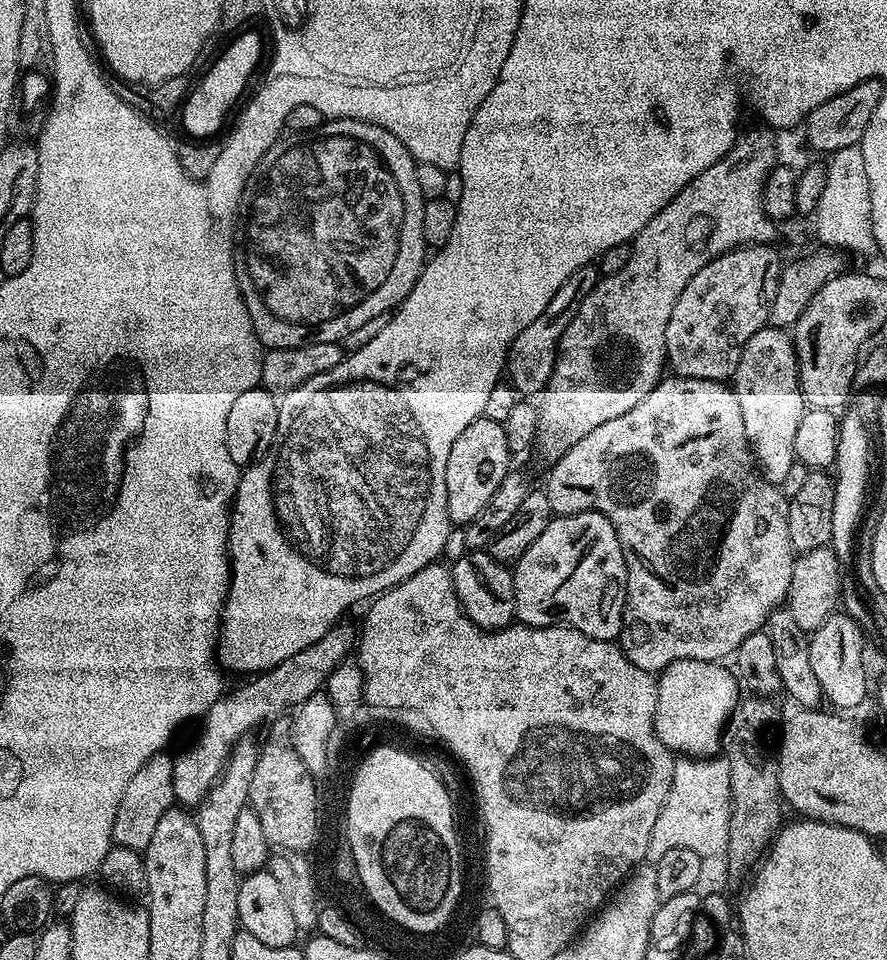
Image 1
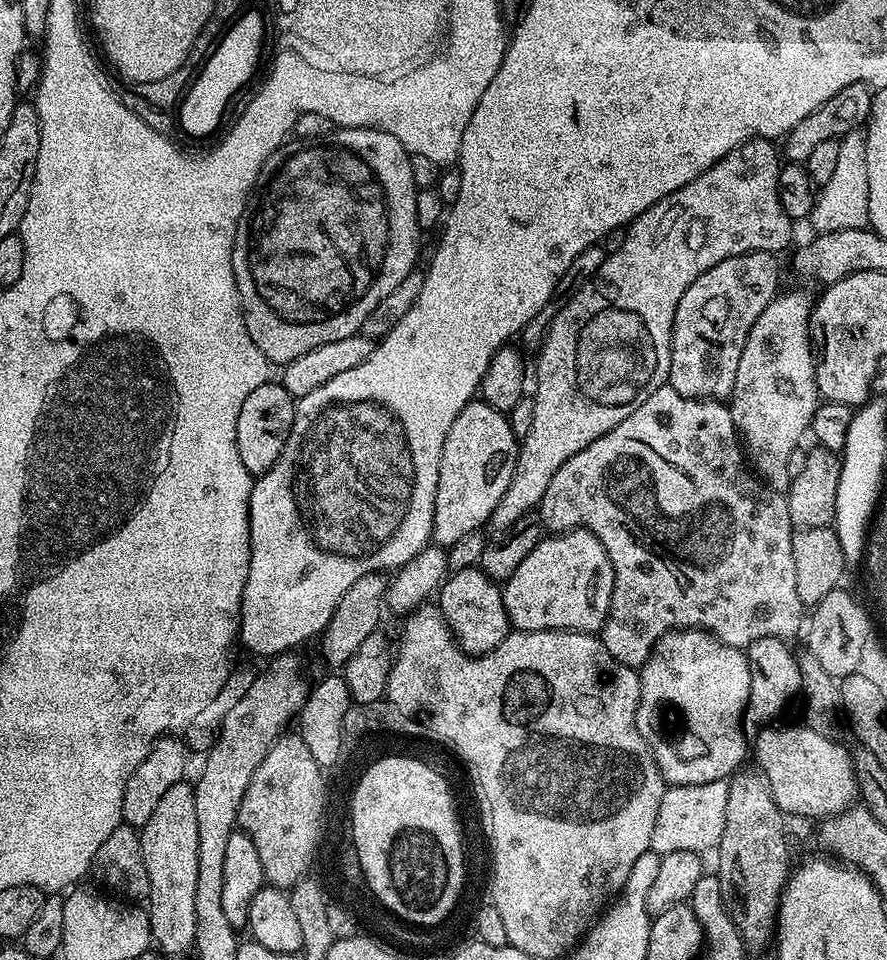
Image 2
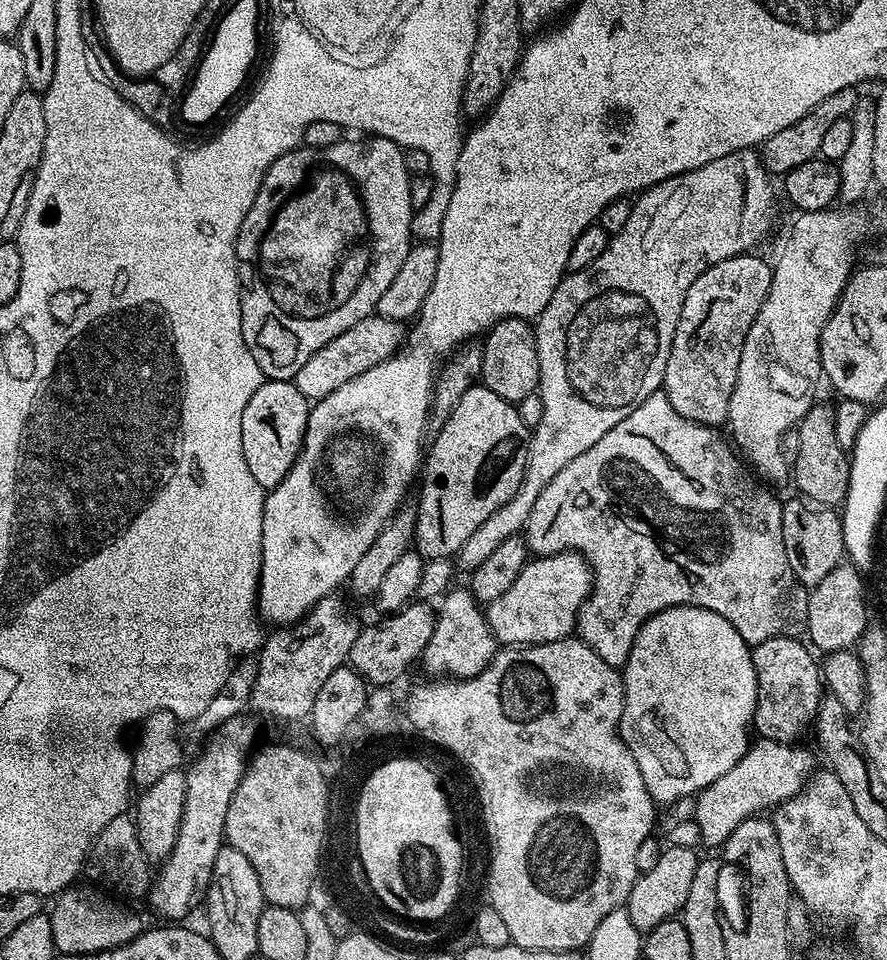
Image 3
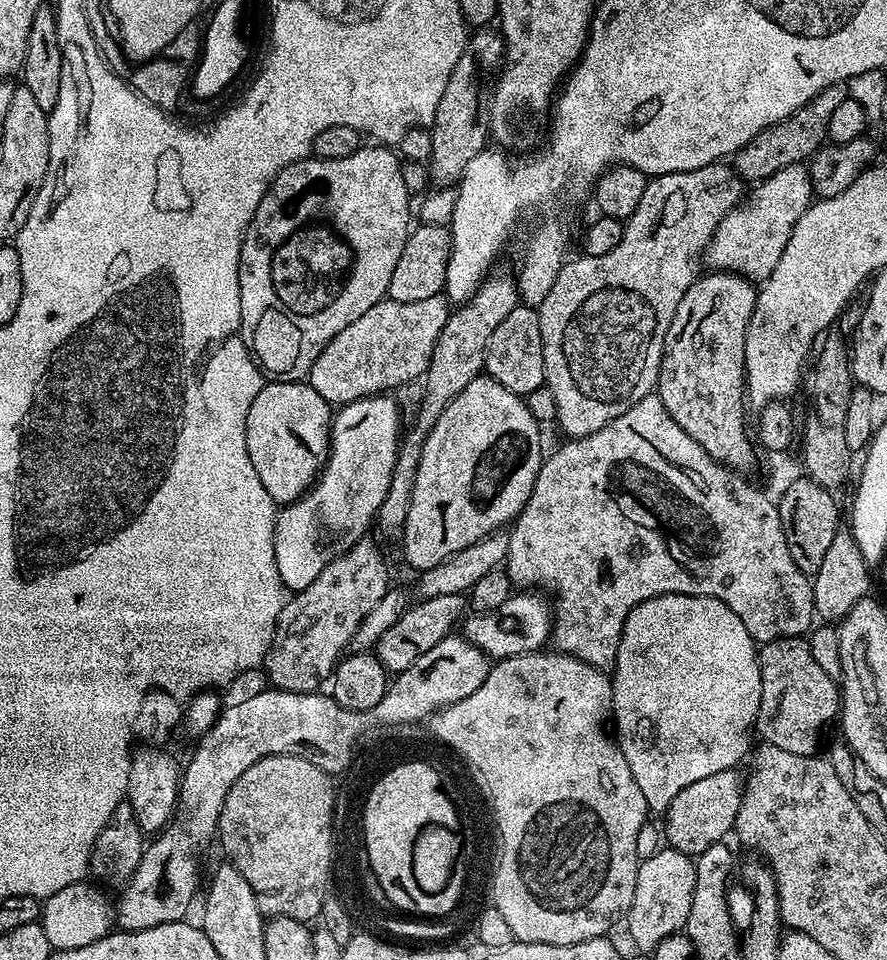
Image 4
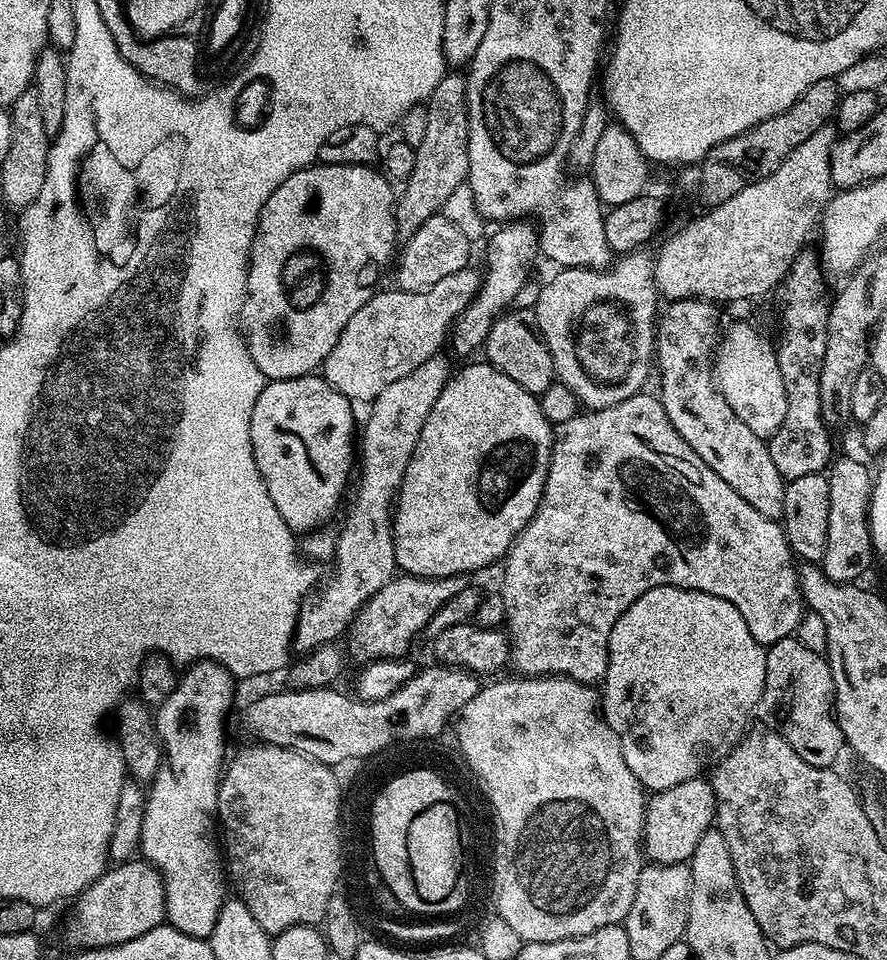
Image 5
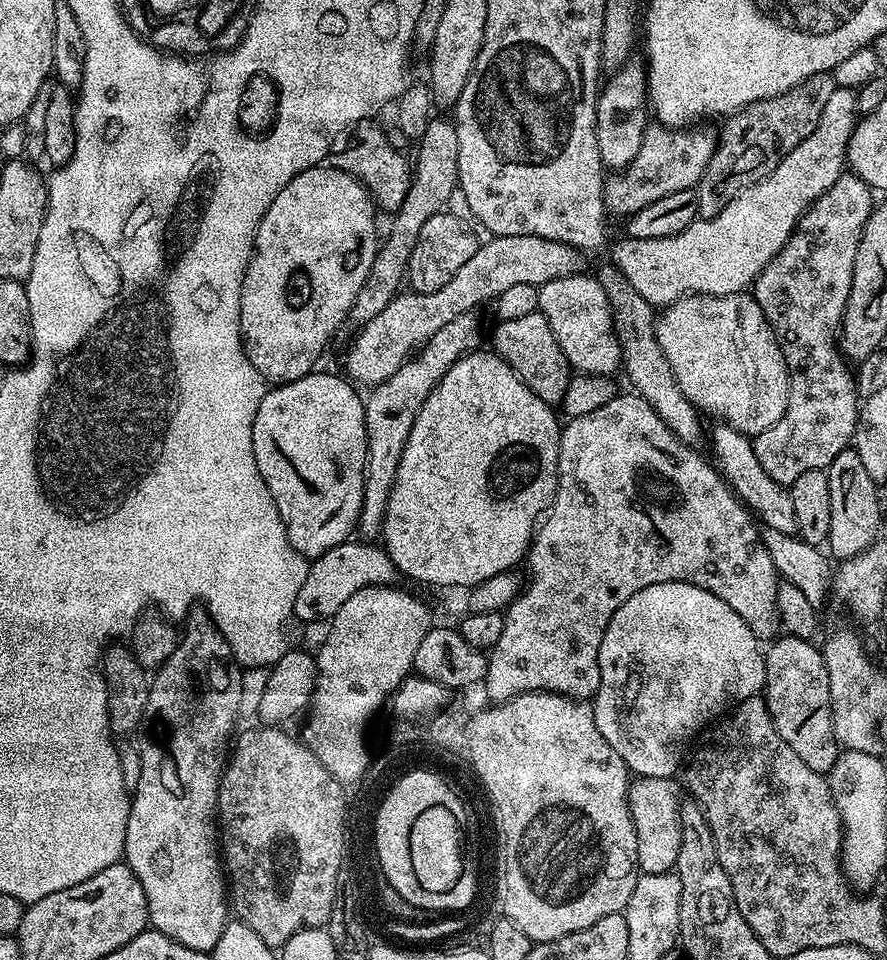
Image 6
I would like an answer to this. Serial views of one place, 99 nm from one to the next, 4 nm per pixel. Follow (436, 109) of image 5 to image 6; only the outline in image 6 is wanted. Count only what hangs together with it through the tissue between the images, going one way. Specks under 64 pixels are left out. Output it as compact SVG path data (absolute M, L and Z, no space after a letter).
M433 118L430 126L426 126L426 134L422 134L422 138L418 141L417 148L420 149L416 152L416 160L414 156L412 185L410 190L406 190L406 198L402 202L402 206L396 209L391 217L391 220L393 220L392 225L388 228L388 237L385 240L383 237L382 243L376 249L374 266L370 270L366 282L362 282L362 290L358 290L358 298L354 298L354 306L348 312L347 323L349 325L359 326L370 322L370 318L374 318L374 314L379 314L381 310L386 310L386 306L390 306L390 302L398 295L405 283L410 254L414 250L414 242L418 238L426 218L430 218L436 212L445 211L449 200L457 191L460 179L458 178L458 134L456 133L455 123L451 119Z

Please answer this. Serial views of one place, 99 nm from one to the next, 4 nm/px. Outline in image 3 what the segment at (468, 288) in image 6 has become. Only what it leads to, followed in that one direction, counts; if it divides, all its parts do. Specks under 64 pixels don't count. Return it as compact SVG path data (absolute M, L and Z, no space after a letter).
M377 314L368 316L362 322L350 326L346 334L338 334L338 338L326 342L326 346L322 346L322 350L318 350L314 358L306 361L302 370L298 370L294 377L296 389L310 402L326 398L334 394L338 386L350 382L350 378L358 378L358 374L366 374L370 366L378 366L389 360L394 353L400 351L405 340L406 328L401 321Z

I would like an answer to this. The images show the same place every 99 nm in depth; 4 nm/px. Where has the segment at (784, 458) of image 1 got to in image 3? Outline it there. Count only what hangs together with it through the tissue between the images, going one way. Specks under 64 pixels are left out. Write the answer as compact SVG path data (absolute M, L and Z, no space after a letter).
M858 208L838 209L797 215L792 232L778 260L774 262L766 302L762 304L758 317L754 318L747 331L742 356L739 358L738 378L730 398L726 422L732 432L731 439L745 463L769 485L784 486L790 482L790 464L781 454L782 438L799 425L802 417L817 401L818 384L820 380L822 382L823 373L820 362L821 332L854 270L856 244L863 240L868 230L868 218Z

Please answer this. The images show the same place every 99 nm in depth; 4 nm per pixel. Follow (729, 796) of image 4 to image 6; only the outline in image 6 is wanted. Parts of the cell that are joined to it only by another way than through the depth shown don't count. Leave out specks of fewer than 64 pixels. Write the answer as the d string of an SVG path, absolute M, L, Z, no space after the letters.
M635 777L628 786L628 809L638 838L637 869L643 875L673 871L678 858L678 846L682 842L680 806L682 797L676 793L677 781L672 778Z

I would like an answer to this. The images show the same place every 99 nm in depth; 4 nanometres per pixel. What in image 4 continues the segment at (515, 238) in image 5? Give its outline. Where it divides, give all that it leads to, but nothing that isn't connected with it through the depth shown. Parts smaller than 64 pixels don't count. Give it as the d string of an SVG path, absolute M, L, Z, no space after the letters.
M509 276L487 277L479 290L463 305L453 309L439 334L438 342L434 342L434 354L430 358L430 366L424 371L422 385L425 396L420 400L420 409L416 412L416 421L412 429L407 429L396 454L394 470L390 478L390 490L386 490L386 498L382 498L382 506L376 512L375 531L380 531L379 539L399 541L404 534L406 516L410 514L410 502L414 494L414 478L418 478L418 462L422 462L422 446L426 446L426 438L430 430L434 430L434 422L438 422L438 414L474 382L484 372L486 350L490 346L490 337L499 323L520 304L519 288L515 279Z

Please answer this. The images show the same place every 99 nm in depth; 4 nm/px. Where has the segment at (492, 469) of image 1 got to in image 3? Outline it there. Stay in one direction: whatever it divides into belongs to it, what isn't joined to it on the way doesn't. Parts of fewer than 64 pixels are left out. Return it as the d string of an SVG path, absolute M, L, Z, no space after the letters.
M473 386L458 398L458 406L446 418L440 432L435 433L432 449L427 449L422 460L422 479L420 484L420 500L416 504L416 539L415 551L425 561L443 556L452 558L459 552L462 542L498 510L518 490L524 477L528 461L528 445L530 429L522 422L519 407L506 398L498 398L494 390L483 386Z

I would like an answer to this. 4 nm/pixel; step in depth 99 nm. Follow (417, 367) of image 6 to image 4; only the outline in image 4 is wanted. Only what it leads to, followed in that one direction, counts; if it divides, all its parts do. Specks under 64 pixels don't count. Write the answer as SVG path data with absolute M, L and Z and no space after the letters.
M372 538L360 540L353 548L334 558L334 562L330 562L330 566L326 566L326 570L322 570L322 574L318 574L318 578L314 578L310 586L306 586L306 590L295 593L285 604L278 618L278 626L266 661L269 680L267 683L271 687L280 688L284 692L315 692L321 687L320 683L324 679L327 681L333 675L362 618L366 618L366 614L370 614L370 610L374 610L374 606L382 602L390 587L388 564L380 553L381 545L373 540Z

